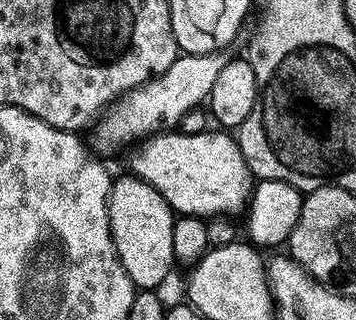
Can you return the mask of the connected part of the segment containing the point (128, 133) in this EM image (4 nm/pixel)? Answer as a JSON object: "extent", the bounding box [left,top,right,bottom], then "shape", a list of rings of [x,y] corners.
{"extent":[92,51,231,154],"shape":[[[225,51],[201,54],[182,52],[175,59],[175,63],[167,67],[167,71],[145,81],[129,93],[124,93],[97,118],[92,126],[92,129],[94,128],[92,148],[98,154],[113,153],[120,145],[128,146],[130,143],[151,137],[154,133],[164,133],[180,126],[188,112],[208,102],[211,87],[215,87],[215,79],[219,79],[223,67],[227,67],[231,59],[230,54],[227,53]]]}

